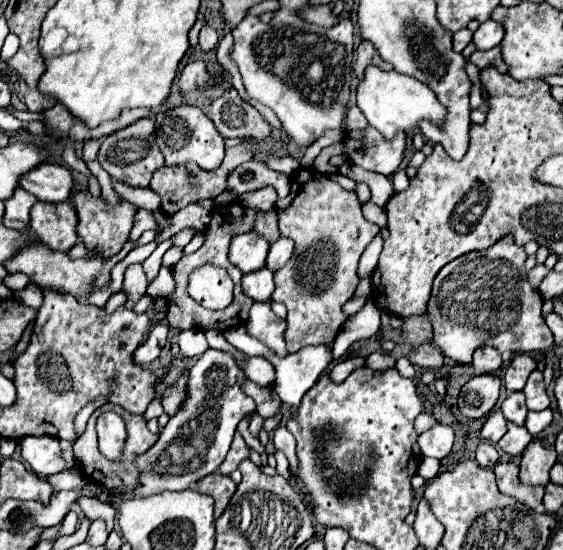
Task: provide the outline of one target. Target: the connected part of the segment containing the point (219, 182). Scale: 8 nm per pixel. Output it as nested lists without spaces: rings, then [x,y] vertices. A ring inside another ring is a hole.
[[[235,146],[235,148],[229,148],[229,150],[225,152],[223,164],[221,164],[217,170],[213,170],[213,172],[205,172],[205,170],[197,168],[195,164],[185,164],[185,166],[177,166],[177,168],[169,168],[169,170],[167,170],[167,166],[163,166],[161,170],[157,170],[157,172],[153,174],[153,180],[151,180],[149,188],[155,190],[155,192],[161,196],[161,200],[163,200],[161,208],[163,208],[163,212],[165,212],[165,214],[171,214],[171,212],[175,214],[179,208],[167,208],[167,202],[169,202],[169,204],[175,202],[177,206],[185,208],[187,204],[191,204],[191,202],[195,202],[195,200],[219,196],[219,194],[223,192],[223,188],[225,188],[225,178],[227,178],[227,174],[229,174],[235,166],[247,162],[249,158],[251,158],[251,154],[249,154],[245,148]],[[205,190],[209,190],[211,196],[205,196]]]

